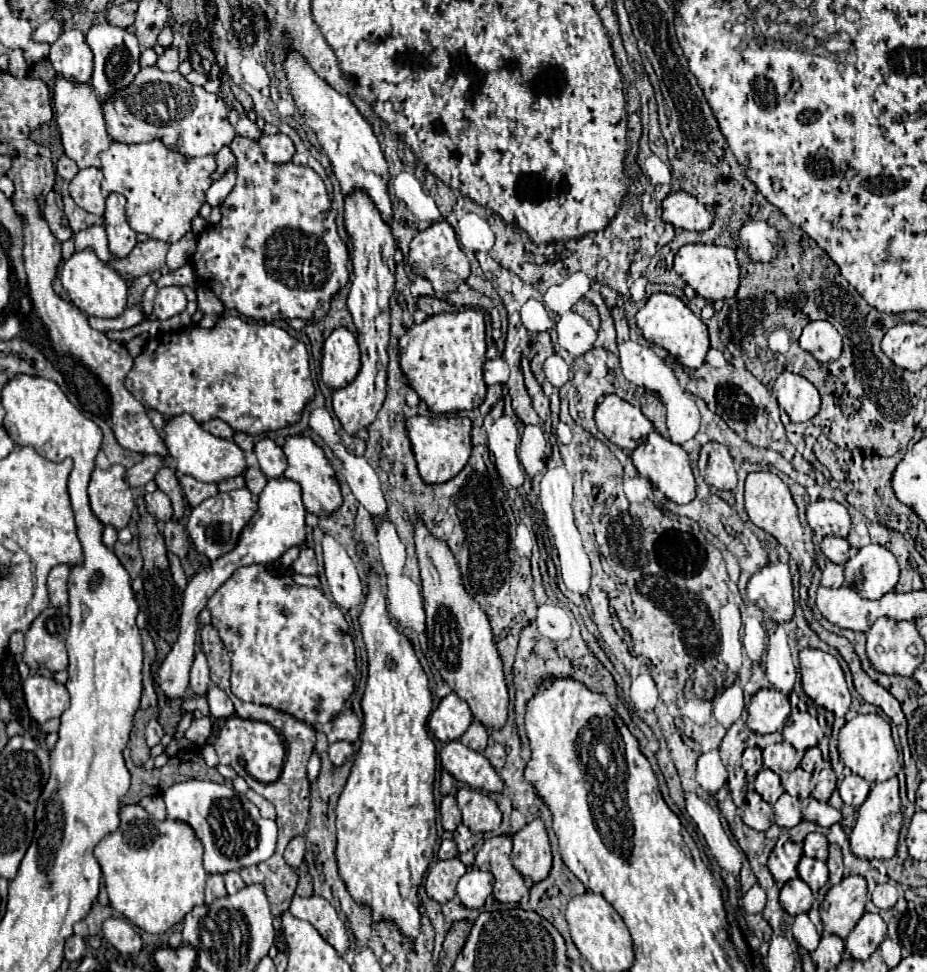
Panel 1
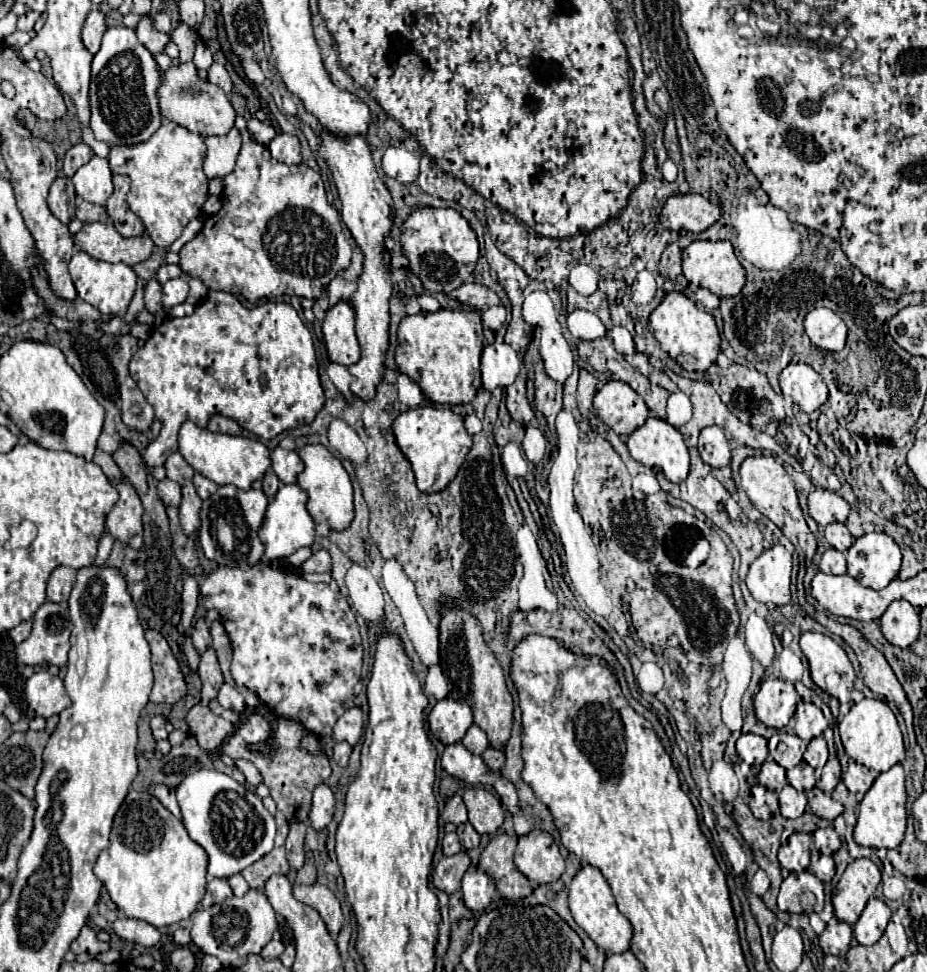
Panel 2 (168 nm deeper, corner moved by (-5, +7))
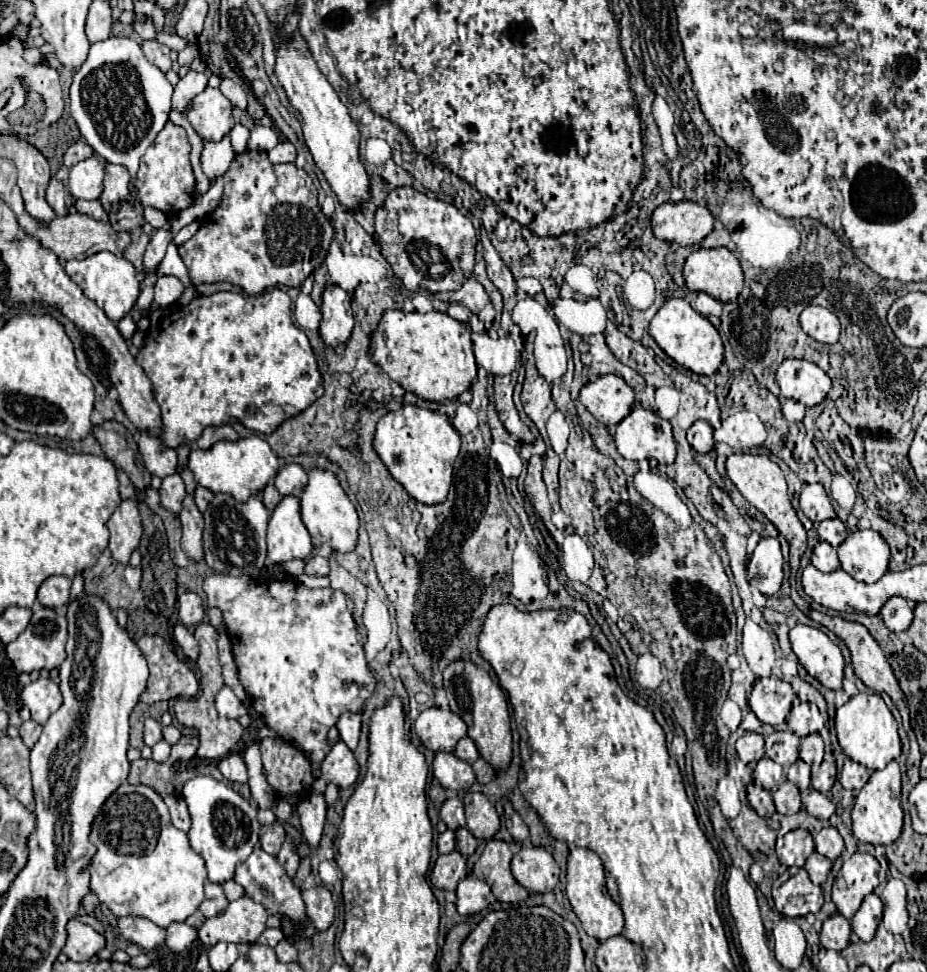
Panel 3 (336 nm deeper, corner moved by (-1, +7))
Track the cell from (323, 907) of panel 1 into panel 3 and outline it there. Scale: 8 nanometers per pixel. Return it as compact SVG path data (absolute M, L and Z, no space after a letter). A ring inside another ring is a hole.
M323 885L307 889L303 891L303 901L307 907L309 921L319 931L325 931L333 923L333 915L335 915L335 903L333 903L329 889L325 889Z

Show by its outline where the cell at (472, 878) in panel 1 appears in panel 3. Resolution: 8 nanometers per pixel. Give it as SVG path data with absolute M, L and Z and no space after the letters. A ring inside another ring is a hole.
M465 877L457 885L457 911L461 915L475 915L489 907L491 889L485 881L479 881L475 877Z

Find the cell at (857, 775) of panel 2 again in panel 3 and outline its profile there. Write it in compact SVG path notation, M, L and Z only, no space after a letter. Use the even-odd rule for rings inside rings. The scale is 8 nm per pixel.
M847 757L847 759L845 759L845 765L843 765L841 773L839 773L841 785L843 785L845 789L849 789L849 791L857 789L857 793L859 793L859 791L863 789L863 785L867 783L867 779L869 779L869 771L867 771L863 765L859 765L859 763L855 763L855 761L851 761L851 759Z

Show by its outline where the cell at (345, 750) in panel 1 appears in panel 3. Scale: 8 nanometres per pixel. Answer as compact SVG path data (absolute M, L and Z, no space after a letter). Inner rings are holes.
M335 743L331 753L321 763L321 775L313 781L313 793L323 793L329 783L339 789L351 787L359 777L359 763L353 757L353 751L343 743Z

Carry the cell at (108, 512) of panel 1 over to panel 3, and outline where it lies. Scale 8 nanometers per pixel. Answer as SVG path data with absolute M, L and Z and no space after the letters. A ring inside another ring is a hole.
M121 501L121 505L113 511L111 519L107 521L107 527L111 531L109 551L111 551L113 559L127 565L131 553L139 547L141 533L143 533L137 503Z

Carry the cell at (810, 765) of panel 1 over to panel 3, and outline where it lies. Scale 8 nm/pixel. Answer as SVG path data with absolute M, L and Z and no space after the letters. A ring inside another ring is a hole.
M819 733L803 737L801 749L799 749L799 757L807 765L819 765L819 763L822 763L824 758L824 741Z

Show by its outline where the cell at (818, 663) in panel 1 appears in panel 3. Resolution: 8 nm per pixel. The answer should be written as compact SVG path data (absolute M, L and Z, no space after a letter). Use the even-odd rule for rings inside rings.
M799 623L789 631L789 639L793 653L811 677L829 689L841 689L845 661L841 649L827 637L827 633L819 627Z

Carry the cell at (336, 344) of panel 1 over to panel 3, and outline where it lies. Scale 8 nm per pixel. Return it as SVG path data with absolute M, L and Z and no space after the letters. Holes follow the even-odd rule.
M327 283L323 289L321 313L323 313L319 327L321 339L325 341L325 345L341 349L351 337L351 329L355 323L351 309L351 295L343 291L339 285Z

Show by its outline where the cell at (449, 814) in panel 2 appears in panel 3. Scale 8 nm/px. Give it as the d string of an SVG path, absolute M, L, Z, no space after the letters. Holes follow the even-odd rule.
M451 795L443 807L441 807L441 819L449 829L465 827L465 813L463 813L463 801L457 795Z

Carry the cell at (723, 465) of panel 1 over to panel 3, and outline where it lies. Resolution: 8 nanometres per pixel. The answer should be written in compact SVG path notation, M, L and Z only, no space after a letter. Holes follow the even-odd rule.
M695 421L687 429L687 441L697 453L707 453L713 449L713 427L707 421Z

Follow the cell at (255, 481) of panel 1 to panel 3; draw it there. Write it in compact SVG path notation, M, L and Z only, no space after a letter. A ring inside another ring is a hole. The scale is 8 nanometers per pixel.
M269 481L269 485L263 489L263 505L265 505L269 511L273 511L273 509L277 507L277 501L281 501L281 495L279 495L279 491L275 489L273 481Z

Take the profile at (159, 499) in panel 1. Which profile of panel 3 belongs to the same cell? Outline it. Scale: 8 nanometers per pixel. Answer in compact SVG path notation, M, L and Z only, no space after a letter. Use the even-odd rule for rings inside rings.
M169 475L163 479L163 485L159 489L161 495L161 505L171 511L171 513L179 513L183 499L185 499L185 483L181 479L181 475Z

